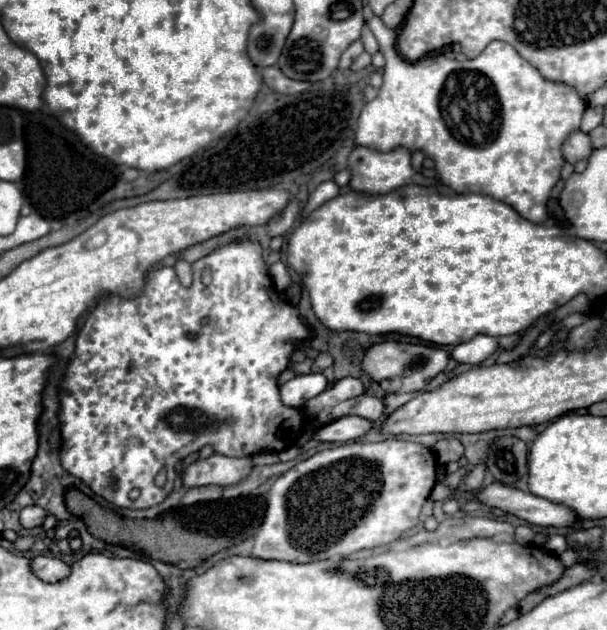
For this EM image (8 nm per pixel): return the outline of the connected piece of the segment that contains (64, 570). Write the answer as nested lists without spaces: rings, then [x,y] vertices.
[[[37,556],[37,558],[31,558],[29,560],[29,566],[31,566],[31,572],[41,578],[43,582],[59,582],[63,578],[69,576],[71,568],[69,564],[65,564],[63,560],[59,558],[51,558],[51,556]]]

